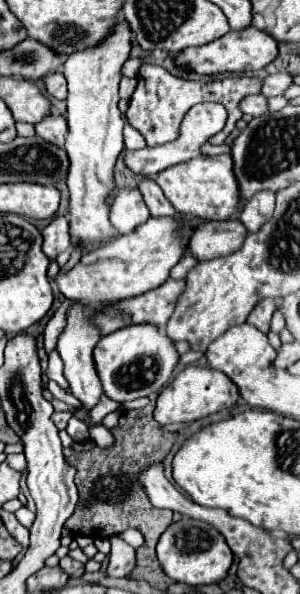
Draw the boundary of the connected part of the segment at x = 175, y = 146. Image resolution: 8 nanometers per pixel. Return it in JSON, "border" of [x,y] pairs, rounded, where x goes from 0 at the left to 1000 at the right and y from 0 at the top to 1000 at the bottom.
{"border":[[[687,172],[687,175],[653,175],[647,182],[633,182],[633,189],[620,192],[607,215],[600,215],[600,229],[593,236],[567,239],[567,242],[540,242],[540,246],[487,246],[473,253],[413,253],[407,256],[407,269],[413,279],[447,290],[447,293],[480,293],[480,296],[520,296],[527,290],[540,290],[547,283],[567,283],[580,276],[620,273],[647,263],[667,263],[667,246],[680,239],[693,239],[700,229],[713,229],[720,222],[733,222],[753,209],[753,182],[740,175],[720,172]]]}

